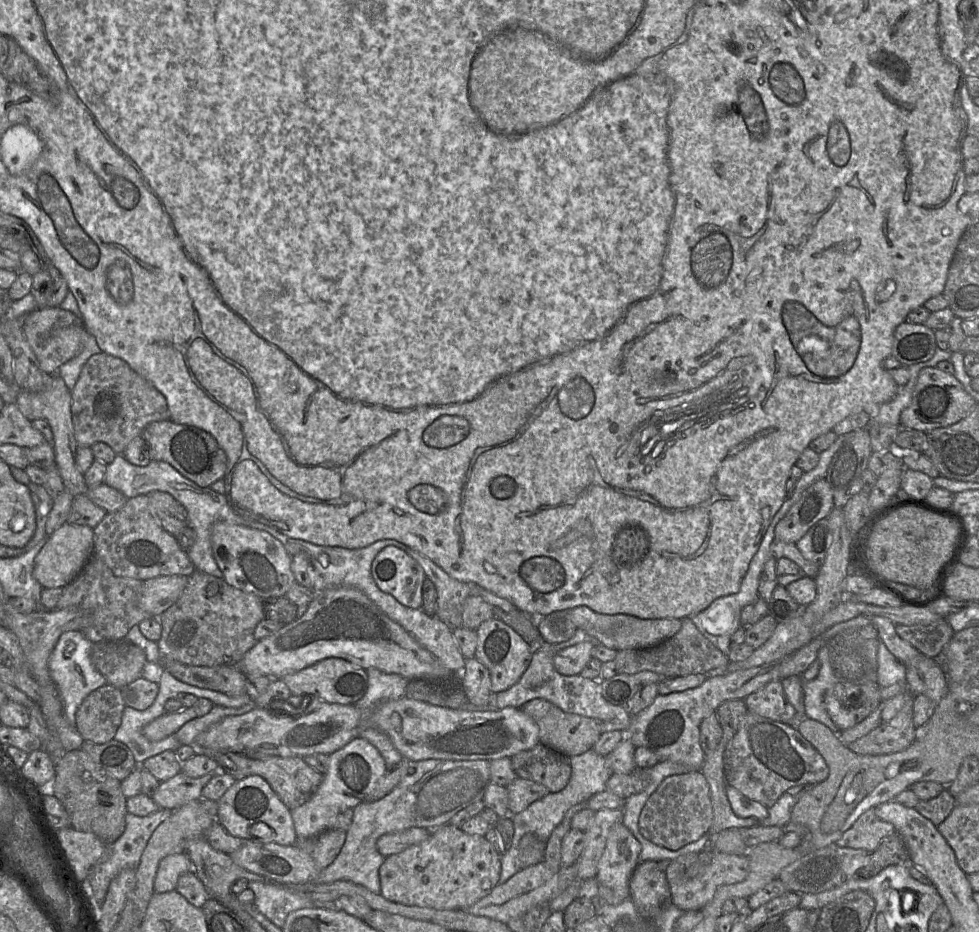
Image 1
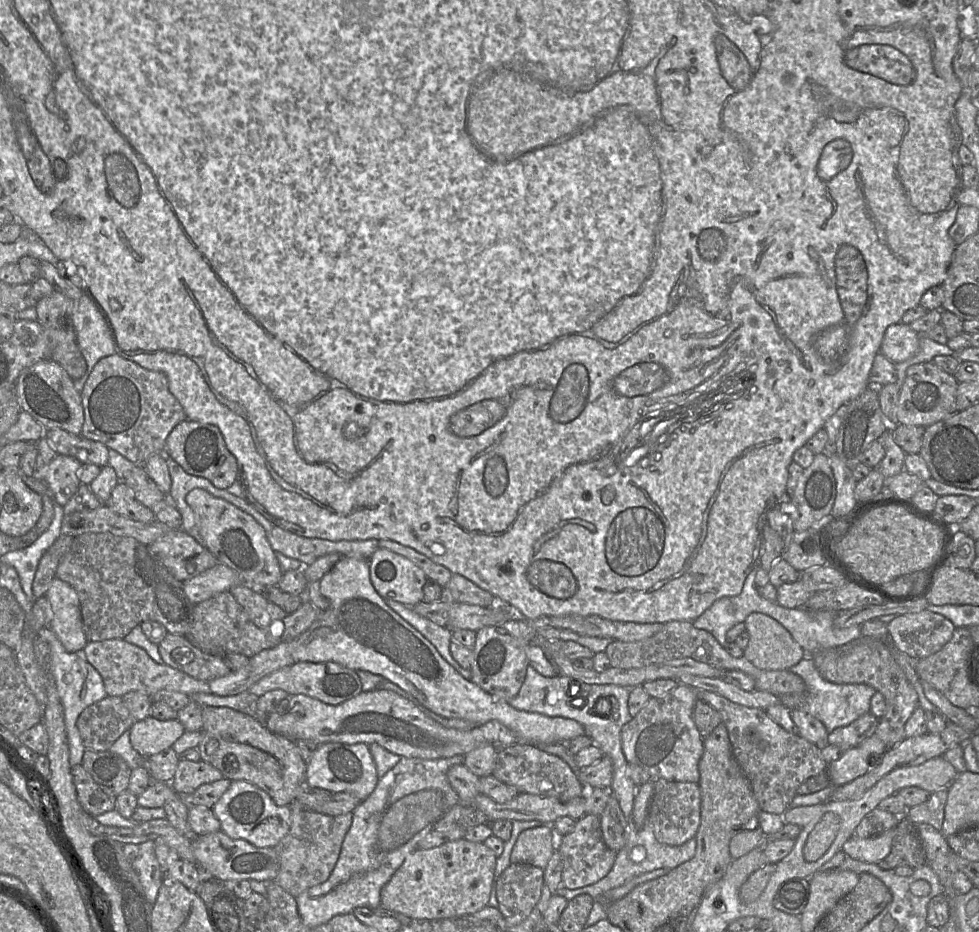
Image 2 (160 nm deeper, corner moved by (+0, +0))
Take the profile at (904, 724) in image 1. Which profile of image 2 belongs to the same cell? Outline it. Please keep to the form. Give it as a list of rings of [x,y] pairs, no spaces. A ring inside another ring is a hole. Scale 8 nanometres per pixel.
[[[862,636],[845,645],[807,655],[811,656],[816,669],[825,680],[835,684],[867,684],[883,694],[886,711],[874,734],[886,744],[888,750],[906,738],[905,724],[919,706],[919,699],[916,690],[893,659],[890,648],[883,641],[885,639]]]

